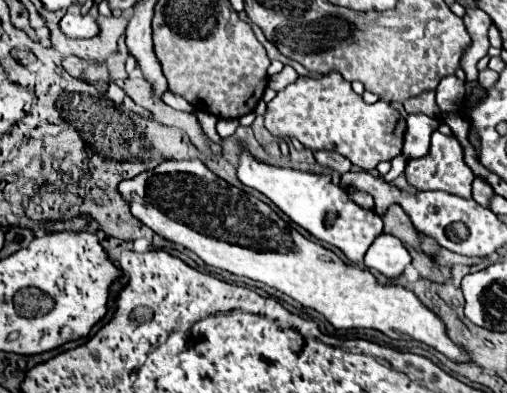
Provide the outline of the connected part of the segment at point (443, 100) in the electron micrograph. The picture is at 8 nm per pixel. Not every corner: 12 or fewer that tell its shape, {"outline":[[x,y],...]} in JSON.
{"outline":[[454,75],[440,81],[436,103],[442,111],[460,109],[464,81]]}

